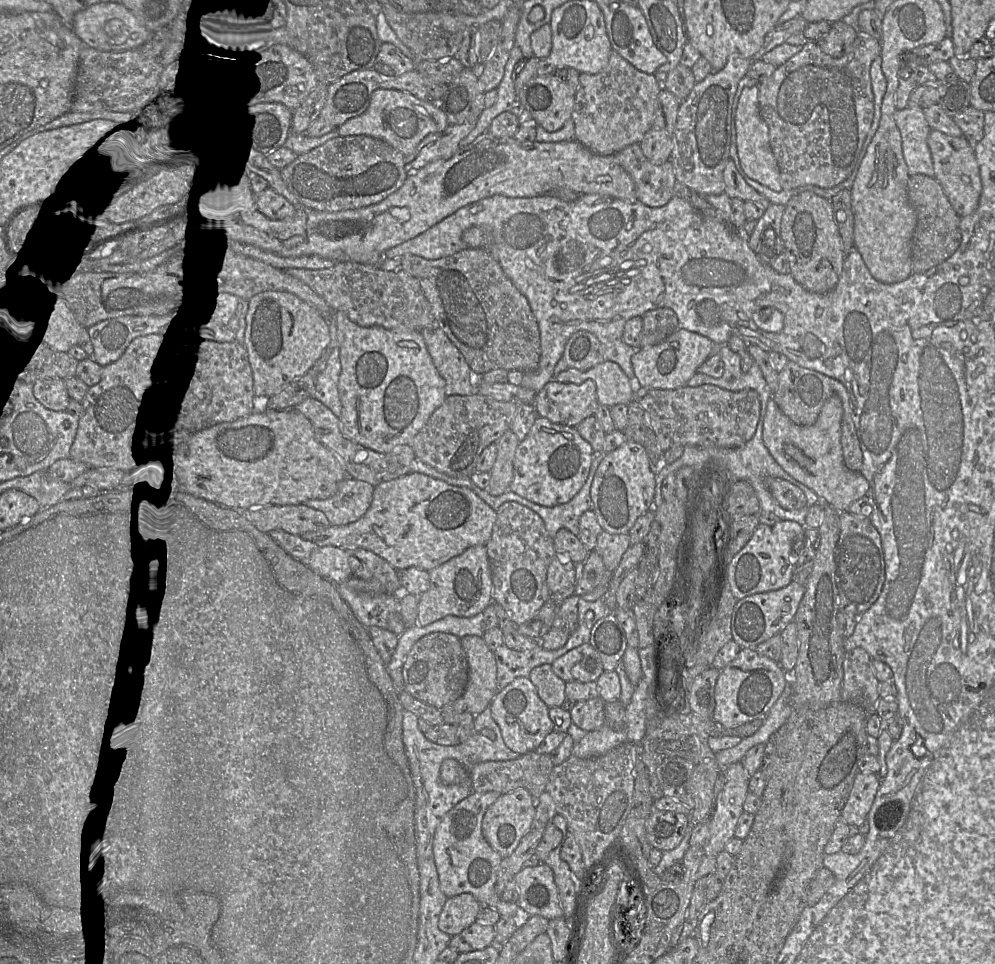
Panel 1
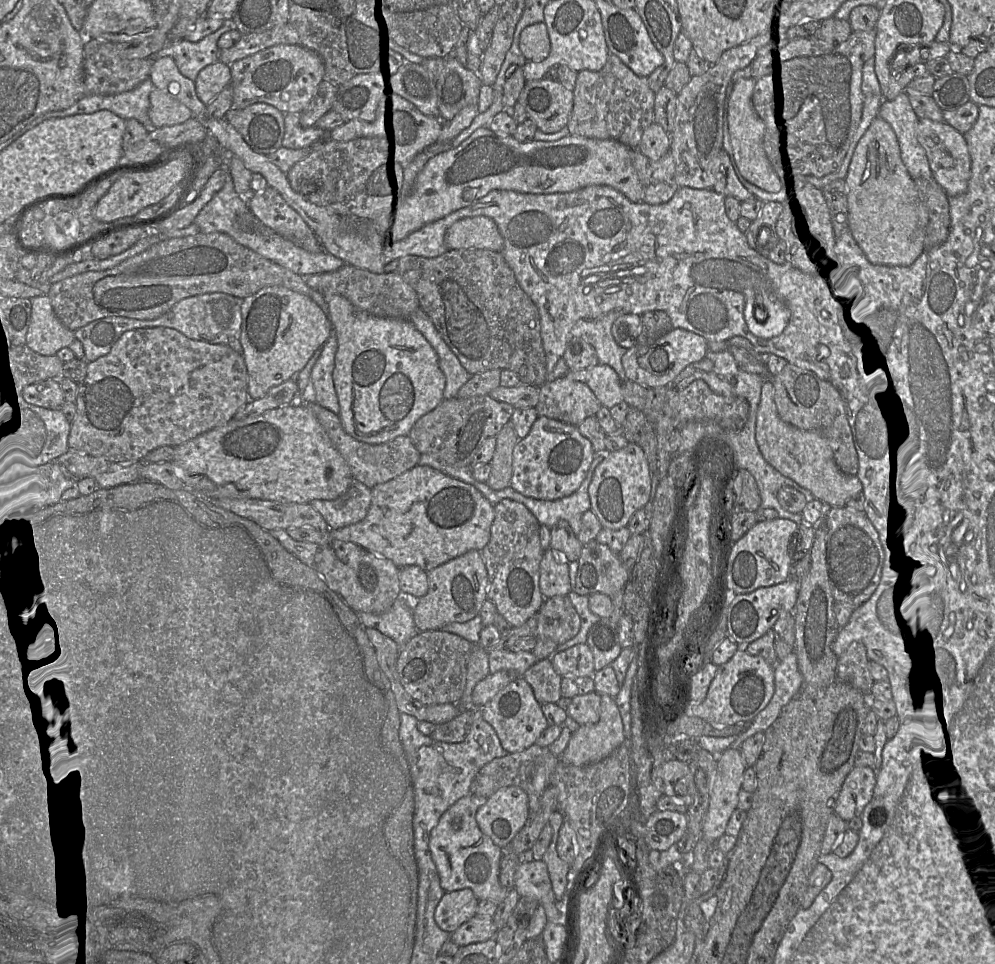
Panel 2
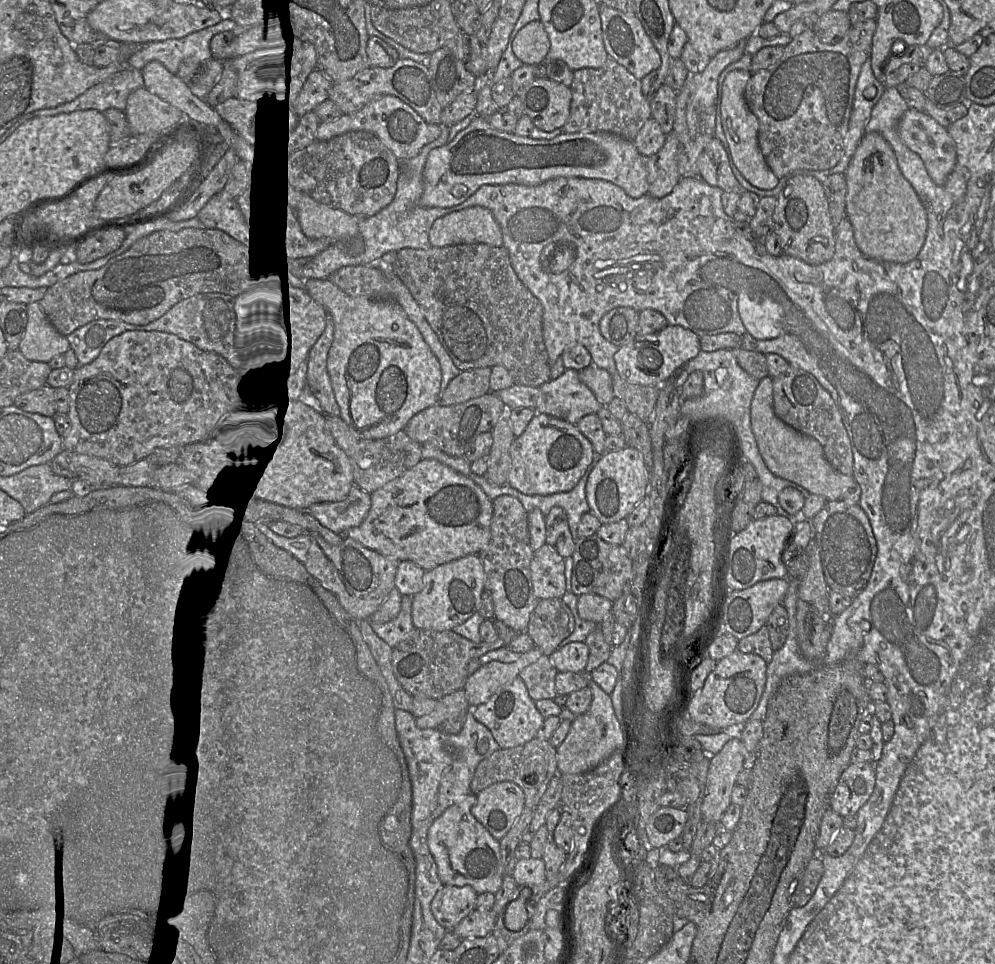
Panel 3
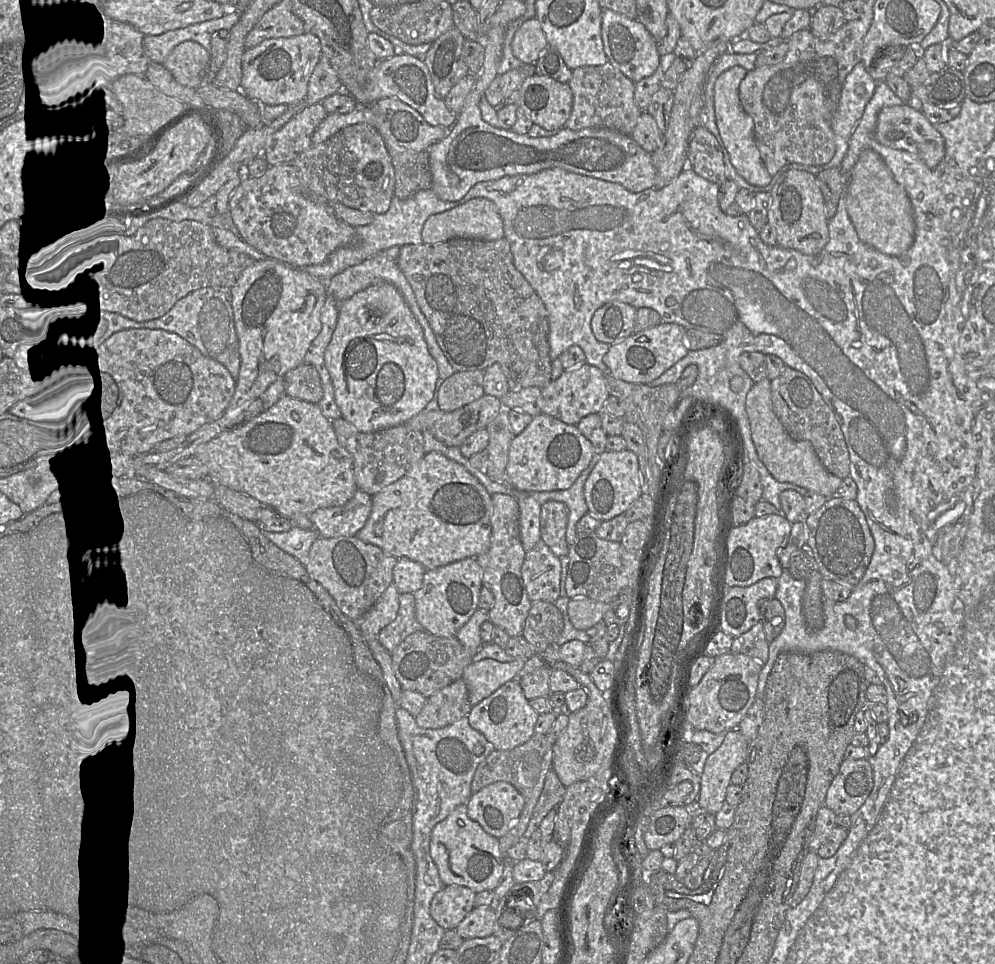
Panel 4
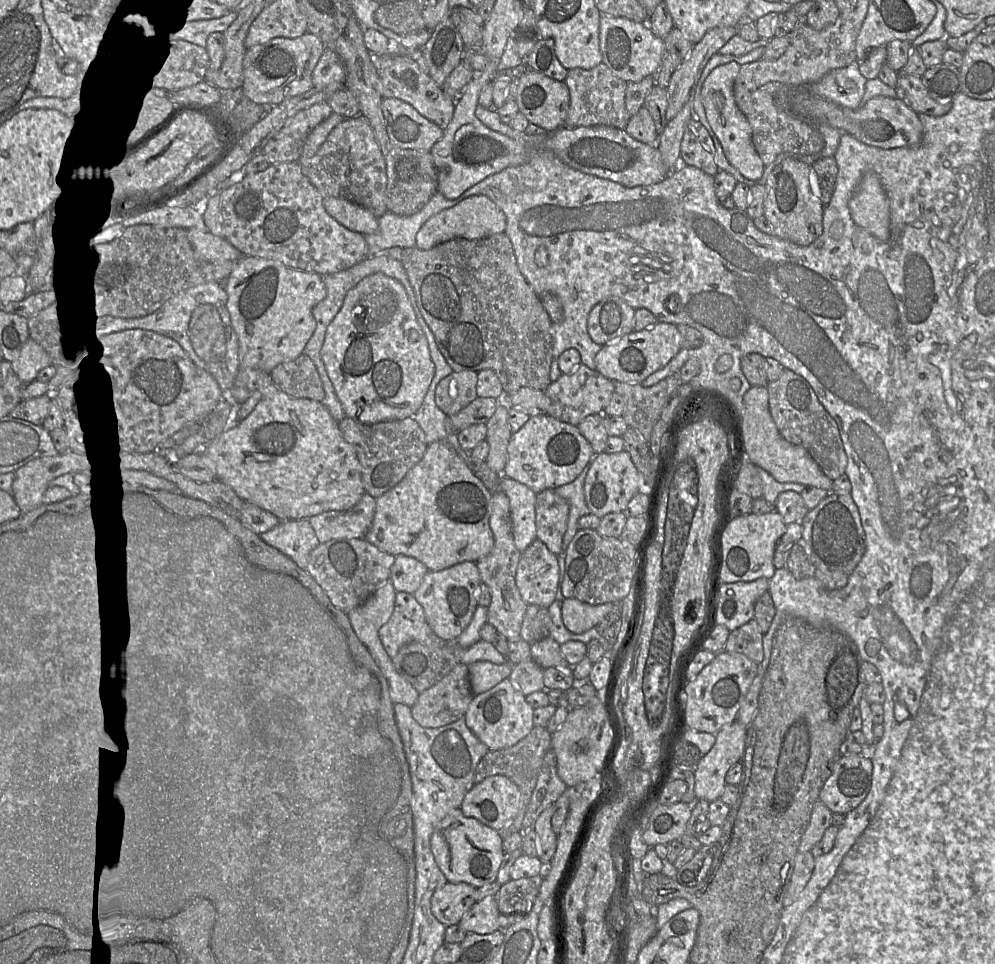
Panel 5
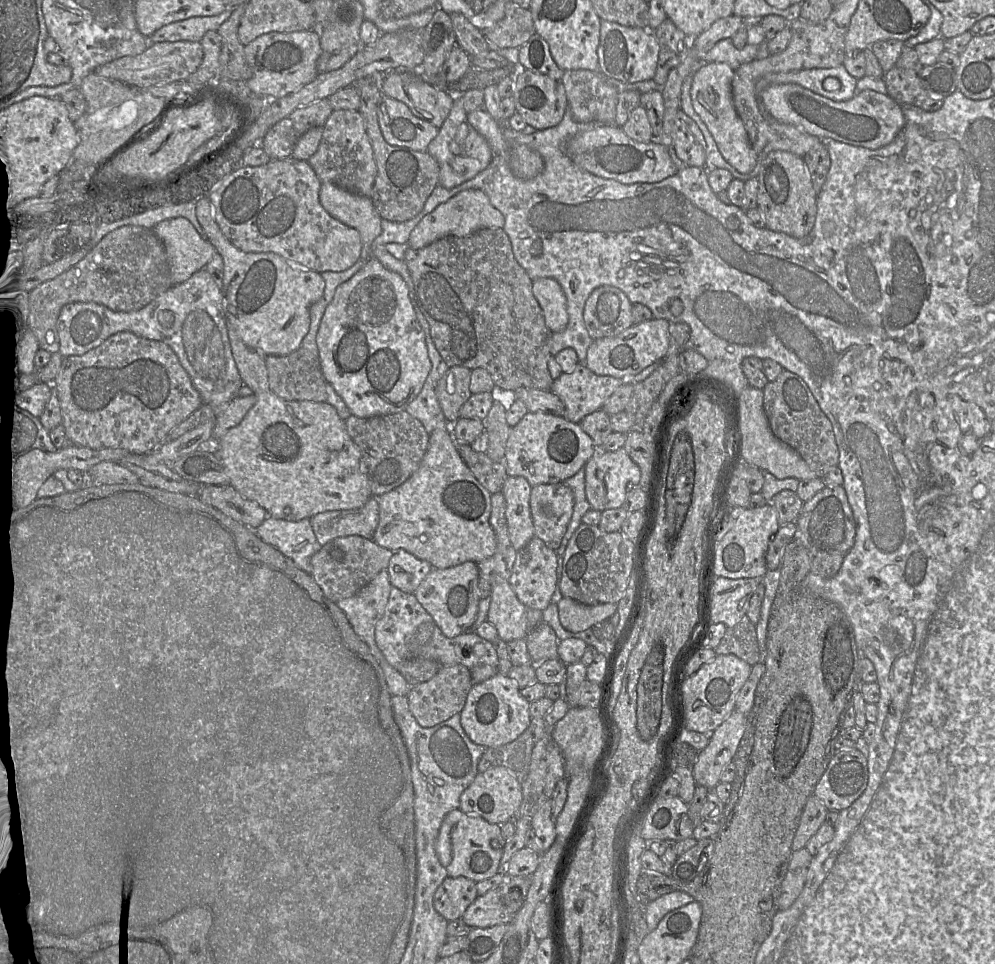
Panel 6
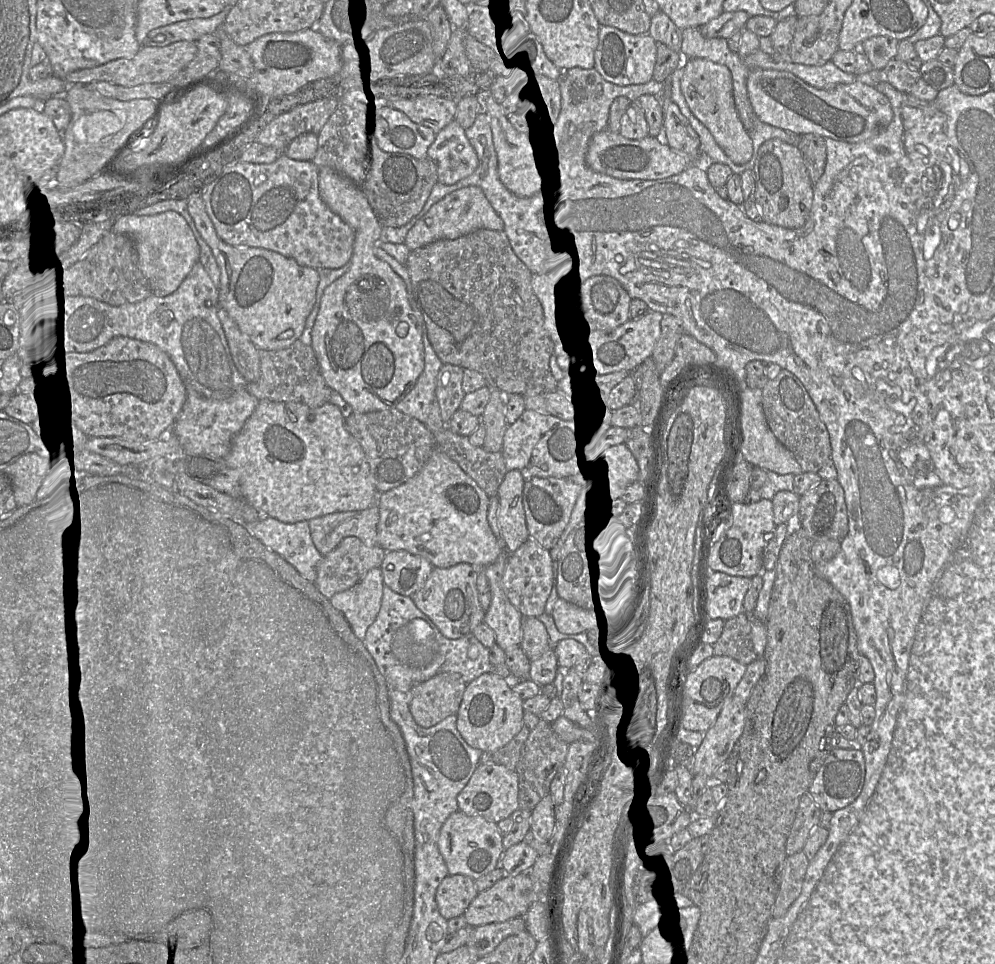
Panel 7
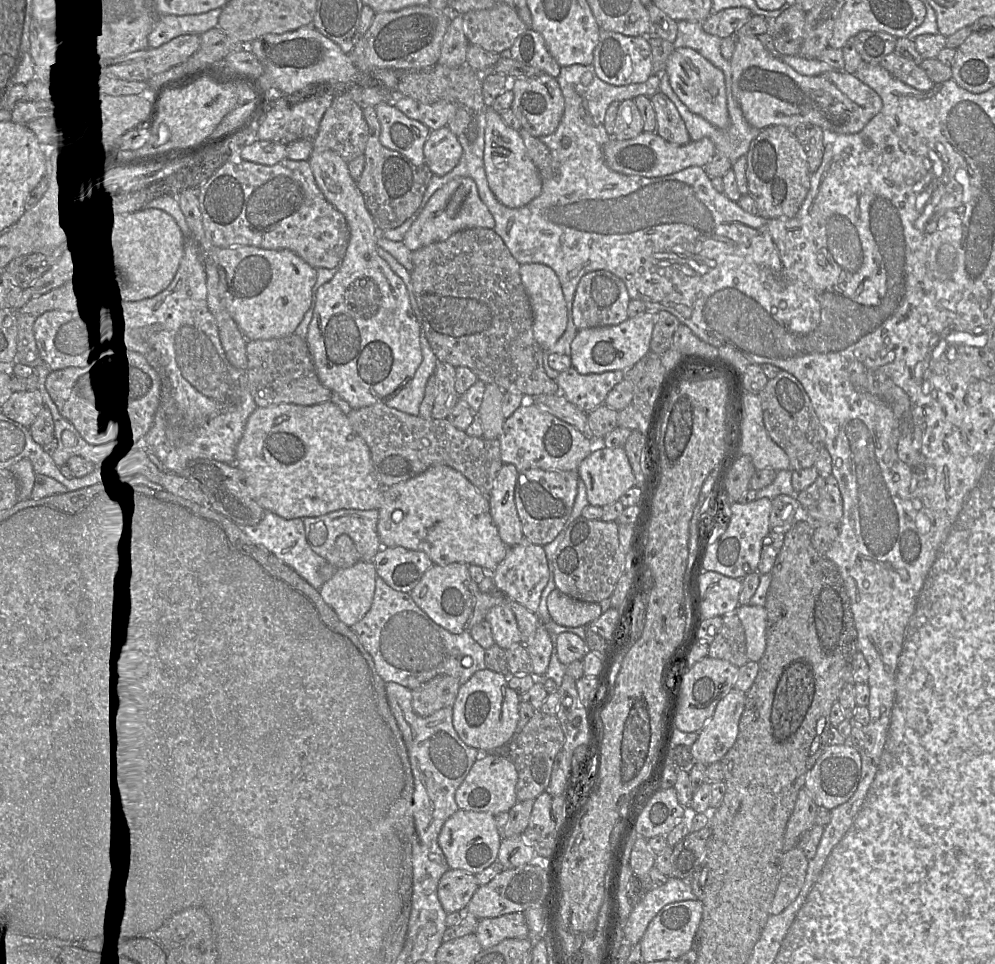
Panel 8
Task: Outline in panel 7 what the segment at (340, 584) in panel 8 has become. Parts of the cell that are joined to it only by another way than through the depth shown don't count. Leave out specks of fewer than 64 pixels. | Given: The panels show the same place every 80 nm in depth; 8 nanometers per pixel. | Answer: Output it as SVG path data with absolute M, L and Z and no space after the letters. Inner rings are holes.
M373 568L353 587L338 592L329 599L332 606L344 615L356 637L362 641L379 613L383 588L381 569Z

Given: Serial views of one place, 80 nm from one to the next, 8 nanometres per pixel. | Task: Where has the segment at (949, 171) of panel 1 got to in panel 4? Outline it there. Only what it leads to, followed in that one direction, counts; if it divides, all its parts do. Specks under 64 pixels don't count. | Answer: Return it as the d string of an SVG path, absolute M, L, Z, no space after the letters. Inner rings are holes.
M908 104L883 108L877 118L875 139L882 145L901 149L919 157L929 168L936 168L945 156L945 141L942 135L920 111Z

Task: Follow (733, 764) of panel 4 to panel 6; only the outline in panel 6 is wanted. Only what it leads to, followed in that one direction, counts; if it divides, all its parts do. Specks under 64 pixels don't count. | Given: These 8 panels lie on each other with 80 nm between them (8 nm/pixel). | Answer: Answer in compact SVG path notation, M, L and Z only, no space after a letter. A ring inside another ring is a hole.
M734 710L711 734L707 746L699 752L692 768L697 785L713 790L720 775L735 756L747 726L747 716Z

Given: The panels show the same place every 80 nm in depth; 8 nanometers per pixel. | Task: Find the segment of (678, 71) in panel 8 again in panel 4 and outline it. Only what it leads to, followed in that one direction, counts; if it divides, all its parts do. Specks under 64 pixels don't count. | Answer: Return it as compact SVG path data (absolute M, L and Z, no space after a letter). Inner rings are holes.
M733 66L716 79L714 84L716 123L730 161L738 174L752 185L767 186L771 184L773 177L767 171L757 147L754 135L754 121L745 112L739 99L739 85L746 74L747 70L745 68Z

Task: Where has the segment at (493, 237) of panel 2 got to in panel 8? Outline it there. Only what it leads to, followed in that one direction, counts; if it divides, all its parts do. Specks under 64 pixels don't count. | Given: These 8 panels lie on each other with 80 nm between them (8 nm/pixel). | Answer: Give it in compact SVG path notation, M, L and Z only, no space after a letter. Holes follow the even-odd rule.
M469 176L454 178L438 189L404 235L403 243L411 251L431 243L445 241L456 232L471 228L493 229L495 220L479 197L476 183Z

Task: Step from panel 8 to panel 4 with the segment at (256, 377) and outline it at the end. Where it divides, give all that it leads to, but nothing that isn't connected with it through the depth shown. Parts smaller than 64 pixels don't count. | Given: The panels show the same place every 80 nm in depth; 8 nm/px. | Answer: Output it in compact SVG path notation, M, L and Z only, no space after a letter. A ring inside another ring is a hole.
M305 362L288 371L284 377L285 394L311 403L320 402L323 388L317 369Z

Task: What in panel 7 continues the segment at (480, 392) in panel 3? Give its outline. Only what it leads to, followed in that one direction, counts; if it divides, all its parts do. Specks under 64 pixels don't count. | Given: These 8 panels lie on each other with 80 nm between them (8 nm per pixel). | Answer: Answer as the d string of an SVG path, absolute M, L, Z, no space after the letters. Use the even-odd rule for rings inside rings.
M443 364L436 379L436 399L440 408L440 415L448 423L453 414L460 408L465 392L462 389L464 369Z

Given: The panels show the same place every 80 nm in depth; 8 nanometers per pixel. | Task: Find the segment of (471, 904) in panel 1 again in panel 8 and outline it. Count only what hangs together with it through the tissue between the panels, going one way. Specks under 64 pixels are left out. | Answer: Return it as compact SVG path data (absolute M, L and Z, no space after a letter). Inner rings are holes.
M450 868L441 876L438 882L437 896L447 914L465 912L478 887L475 874L462 869Z

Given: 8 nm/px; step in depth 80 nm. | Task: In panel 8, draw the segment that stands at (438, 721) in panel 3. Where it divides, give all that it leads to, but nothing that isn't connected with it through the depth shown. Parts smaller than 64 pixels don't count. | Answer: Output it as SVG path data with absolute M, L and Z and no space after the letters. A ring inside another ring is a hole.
M438 675L412 691L412 706L420 716L429 716L436 711L452 707L459 687L459 681L448 675Z

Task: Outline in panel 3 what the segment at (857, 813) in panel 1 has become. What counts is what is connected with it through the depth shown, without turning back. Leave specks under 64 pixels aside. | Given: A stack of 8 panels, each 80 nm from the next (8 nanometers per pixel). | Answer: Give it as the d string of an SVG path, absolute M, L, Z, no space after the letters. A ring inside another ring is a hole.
M851 762L839 778L830 809L842 817L855 816L872 795L874 786L874 763Z

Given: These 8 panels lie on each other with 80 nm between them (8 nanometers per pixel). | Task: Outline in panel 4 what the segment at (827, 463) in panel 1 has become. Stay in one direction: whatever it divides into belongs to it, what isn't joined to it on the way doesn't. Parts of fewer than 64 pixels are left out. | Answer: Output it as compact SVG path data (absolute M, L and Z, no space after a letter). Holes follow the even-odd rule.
M764 378L754 383L746 396L745 404L758 457L771 475L779 482L792 483L827 498L834 496L843 479L826 470L809 441L796 441L787 433L773 410L771 380Z

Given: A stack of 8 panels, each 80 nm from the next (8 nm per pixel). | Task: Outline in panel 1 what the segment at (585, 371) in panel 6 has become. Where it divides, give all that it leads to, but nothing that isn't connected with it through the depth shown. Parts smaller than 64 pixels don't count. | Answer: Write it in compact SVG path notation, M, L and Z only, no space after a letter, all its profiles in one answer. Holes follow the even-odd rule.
M553 379L536 394L534 404L539 417L570 427L577 427L585 418L595 415L600 405L592 380L573 384Z

